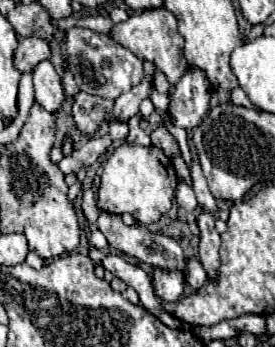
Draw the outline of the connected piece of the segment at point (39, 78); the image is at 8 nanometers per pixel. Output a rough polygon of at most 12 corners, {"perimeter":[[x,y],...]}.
{"perimeter":[[49,60],[33,70],[35,100],[57,114],[65,102],[61,78]]}

